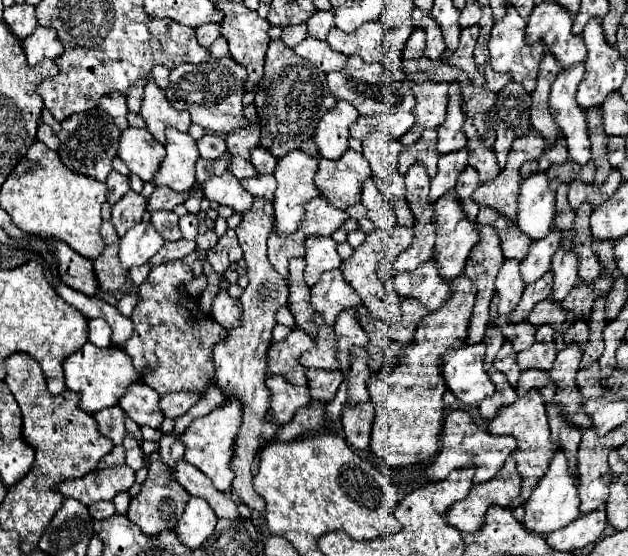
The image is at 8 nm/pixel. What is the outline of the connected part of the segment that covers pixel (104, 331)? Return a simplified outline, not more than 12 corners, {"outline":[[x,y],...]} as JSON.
{"outline":[[90,319],[88,341],[110,347],[110,325]]}

